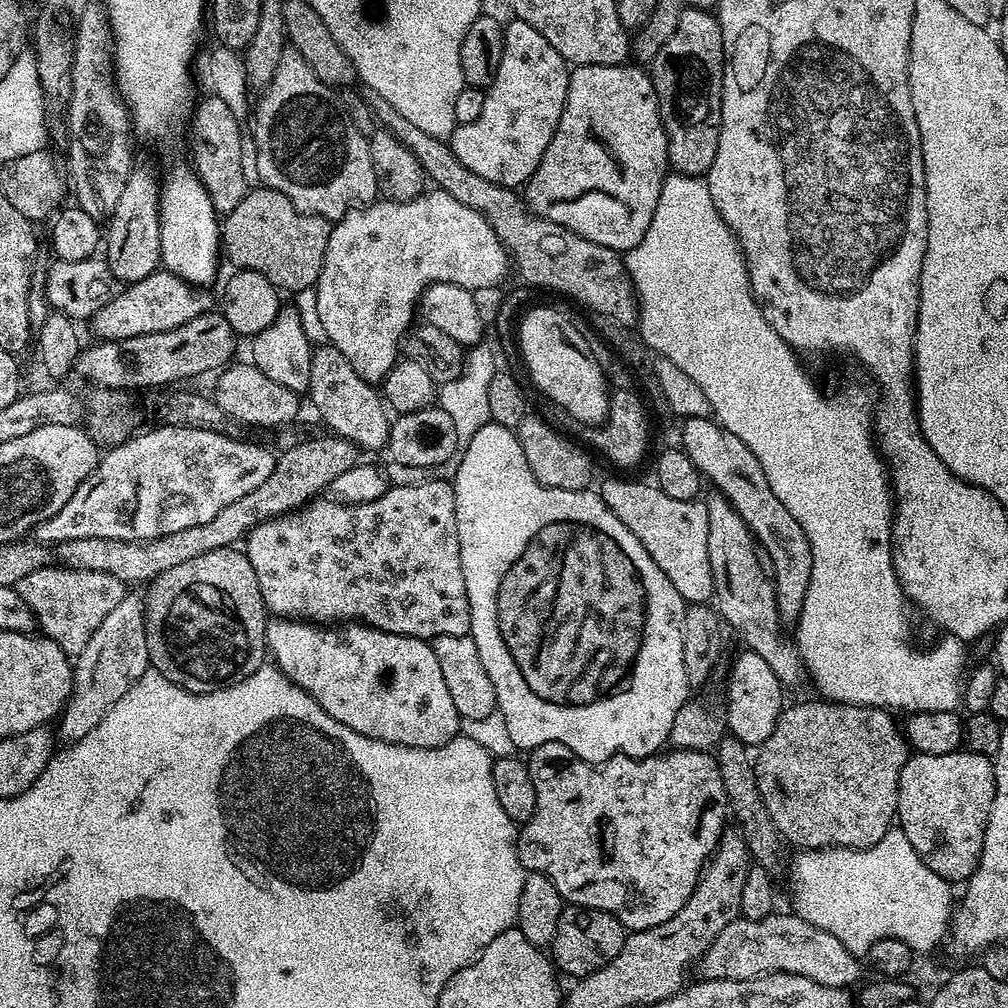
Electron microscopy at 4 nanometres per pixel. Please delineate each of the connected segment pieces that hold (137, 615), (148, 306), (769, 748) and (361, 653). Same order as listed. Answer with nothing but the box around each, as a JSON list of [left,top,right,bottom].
[[58,591,149,742],[90,270,213,341],[754,699,910,849],[266,618,462,748]]

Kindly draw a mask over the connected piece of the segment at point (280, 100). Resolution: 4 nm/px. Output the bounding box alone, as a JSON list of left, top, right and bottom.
[250,50,378,222]

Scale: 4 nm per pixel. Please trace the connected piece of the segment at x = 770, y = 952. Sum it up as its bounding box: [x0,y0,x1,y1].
[698,914,860,988]

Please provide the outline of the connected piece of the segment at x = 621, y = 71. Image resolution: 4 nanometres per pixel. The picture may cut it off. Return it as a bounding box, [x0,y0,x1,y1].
[526,64,669,254]

